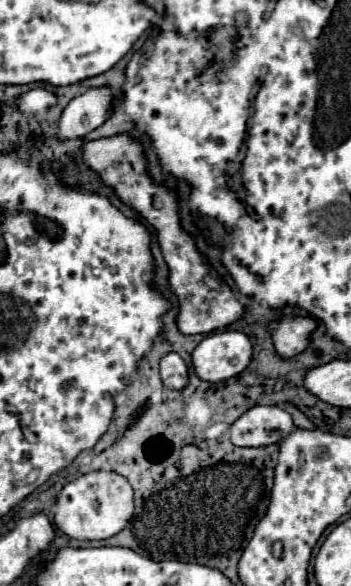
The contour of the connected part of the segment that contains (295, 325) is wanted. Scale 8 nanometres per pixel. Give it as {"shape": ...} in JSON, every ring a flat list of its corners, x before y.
{"shape":[[283,318,271,324,273,342,279,356,291,358,303,352,309,344,309,334,315,330,317,322,313,318]]}

